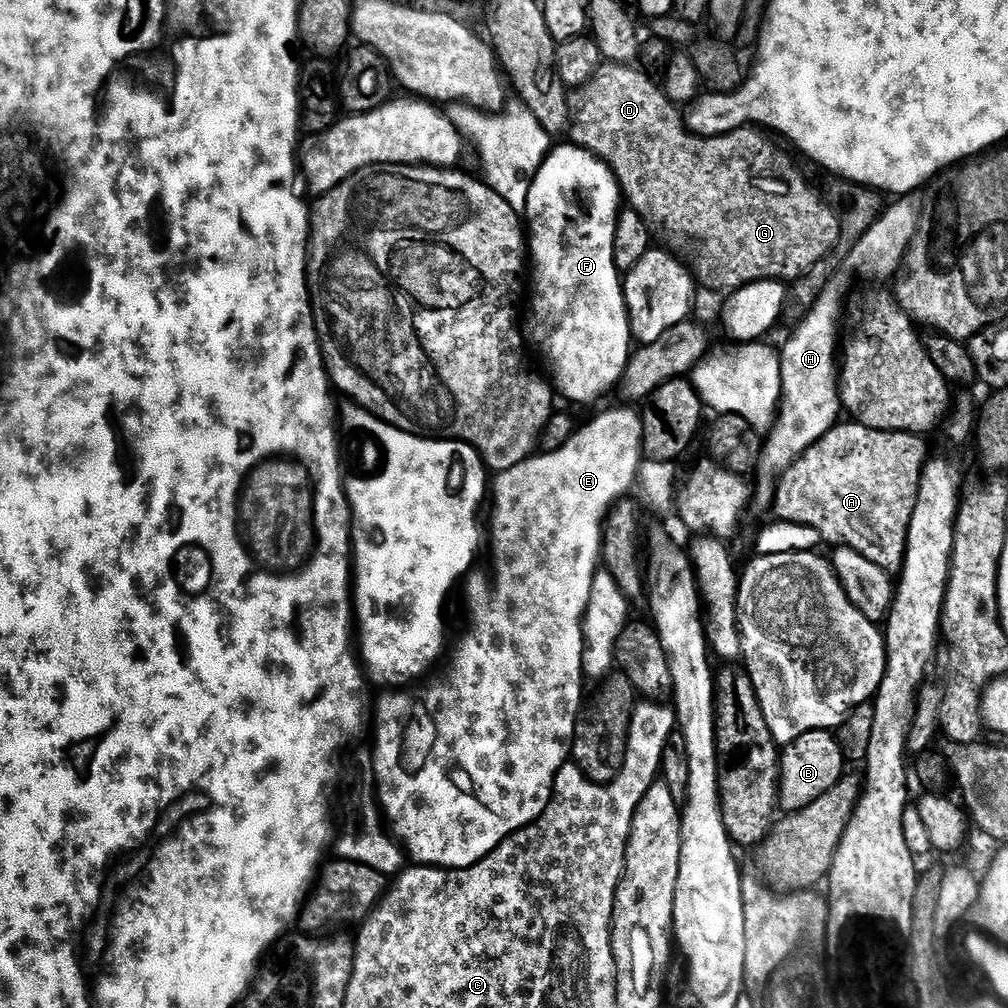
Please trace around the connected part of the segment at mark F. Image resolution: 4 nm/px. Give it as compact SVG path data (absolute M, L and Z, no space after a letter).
M564 144L561 148L558 148L558 146L553 147L532 184L534 204L535 208L536 206L537 208L536 225L530 228L530 256L534 261L534 288L536 280L537 292L536 297L534 297L534 292L530 300L530 308L532 304L532 317L530 317L529 320L527 317L526 328L530 333L531 343L533 340L533 342L548 355L548 360L552 363L552 372L556 375L554 384L558 389L559 395L563 397L563 399L565 396L566 399L573 400L576 404L592 404L595 400L602 399L623 376L625 379L626 373L630 368L630 361L634 356L634 349L632 350L634 335L628 297L625 295L625 281L622 279L622 271L619 265L616 264L617 221L620 219L622 213L622 205L620 206L620 198L622 200L621 186L619 181L616 180L615 173L609 168L608 164L597 157L595 153L588 151L587 148L577 146L576 144L575 146L572 144Z

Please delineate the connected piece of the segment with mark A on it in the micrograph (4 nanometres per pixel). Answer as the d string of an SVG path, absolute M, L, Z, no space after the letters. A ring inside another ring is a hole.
M862 424L862 434L848 458L848 466L842 458L842 466L834 466L834 474L818 478L814 484L806 484L806 490L814 494L814 520L812 520L812 496L804 502L804 510L800 514L808 514L810 520L804 520L800 526L816 528L825 541L832 544L845 544L846 549L863 556L872 563L880 560L880 556L888 556L888 560L896 560L896 556L905 556L908 545L908 531L911 518L915 512L916 500L919 497L920 478L926 463L930 459L928 448L924 445L925 437L915 432L887 432L874 430Z

